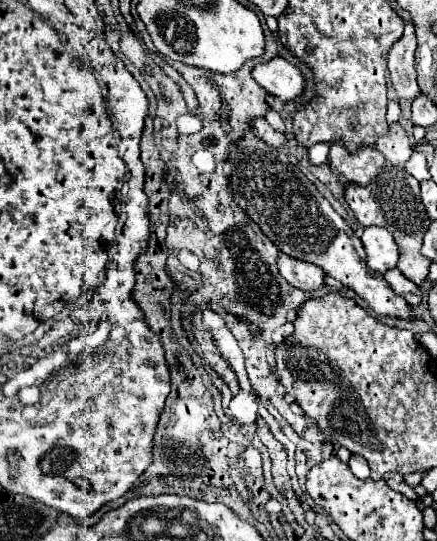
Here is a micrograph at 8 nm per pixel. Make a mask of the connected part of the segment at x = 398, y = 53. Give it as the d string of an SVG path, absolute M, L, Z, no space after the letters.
M405 22L405 34L391 46L387 54L387 70L391 84L397 96L405 100L413 100L419 94L417 74L413 66L415 46L415 28L409 22Z

